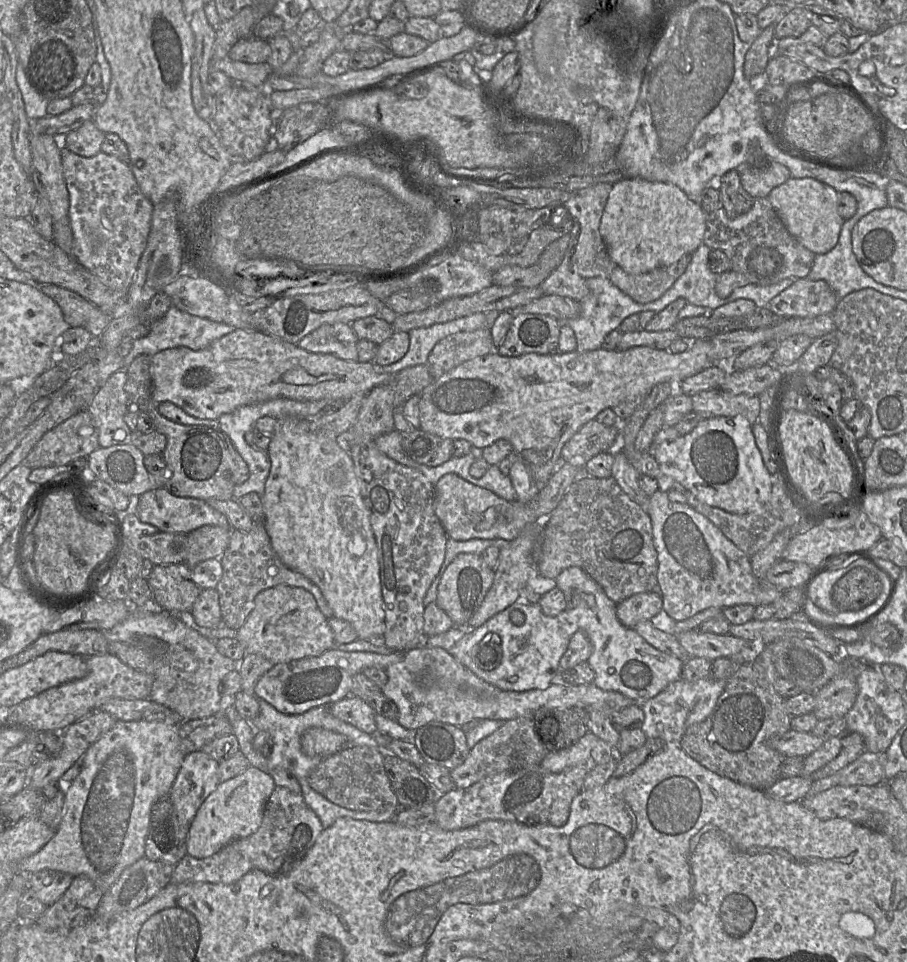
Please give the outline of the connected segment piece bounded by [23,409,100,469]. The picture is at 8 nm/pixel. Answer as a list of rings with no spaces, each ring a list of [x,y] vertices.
[[[83,409],[46,432],[23,463],[31,469],[63,466],[79,458],[87,458],[99,446],[98,428],[87,409]]]

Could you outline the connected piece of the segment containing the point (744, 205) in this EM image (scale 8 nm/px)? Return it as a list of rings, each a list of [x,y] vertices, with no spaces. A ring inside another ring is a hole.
[[[732,169],[720,177],[717,180],[717,187],[728,218],[735,219],[752,208],[754,198],[742,187],[737,170]]]

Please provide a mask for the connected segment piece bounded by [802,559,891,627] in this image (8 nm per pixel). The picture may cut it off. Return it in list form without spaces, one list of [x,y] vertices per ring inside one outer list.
[[[857,559],[851,567],[863,567],[874,573],[883,585],[879,597],[871,605],[857,612],[841,612],[832,602],[832,580],[829,571],[817,576],[806,588],[803,614],[820,627],[862,626],[872,615],[880,612],[890,599],[891,588],[888,575],[873,566],[870,561]]]

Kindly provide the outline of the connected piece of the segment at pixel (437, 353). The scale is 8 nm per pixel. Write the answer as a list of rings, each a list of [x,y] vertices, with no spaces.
[[[491,328],[462,331],[440,340],[428,357],[428,368],[433,379],[473,358],[497,353],[492,339]]]

